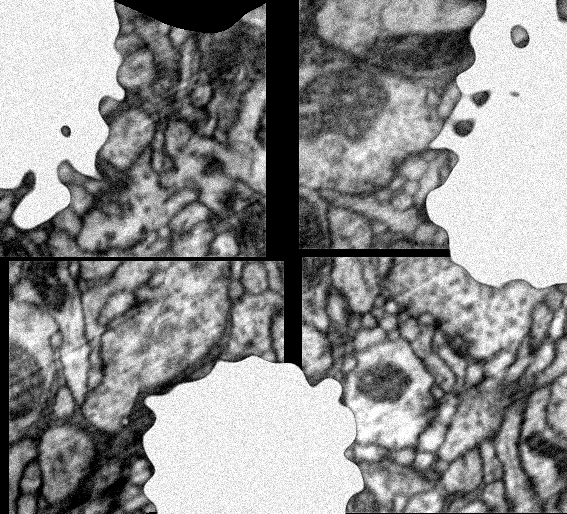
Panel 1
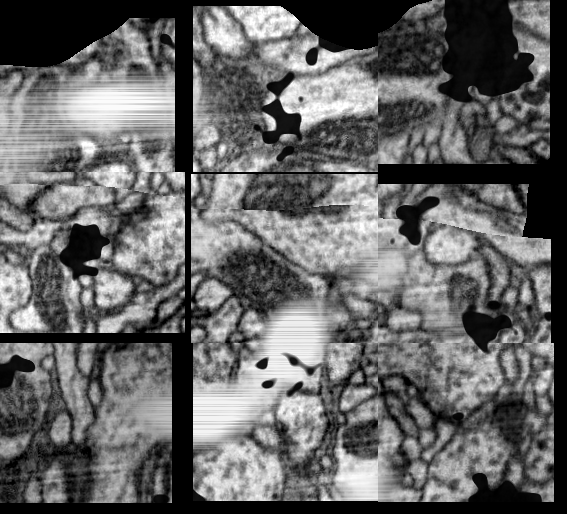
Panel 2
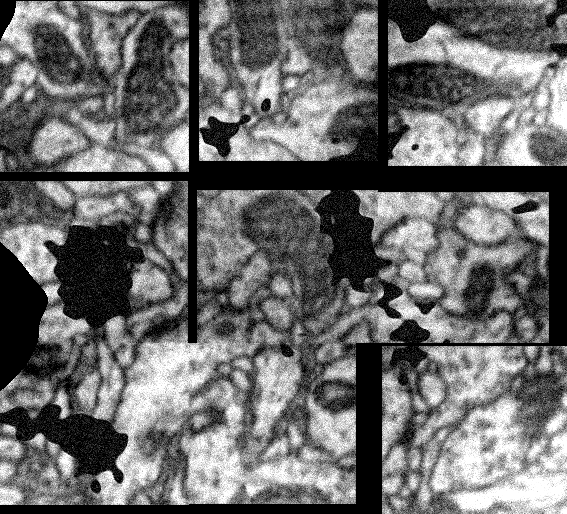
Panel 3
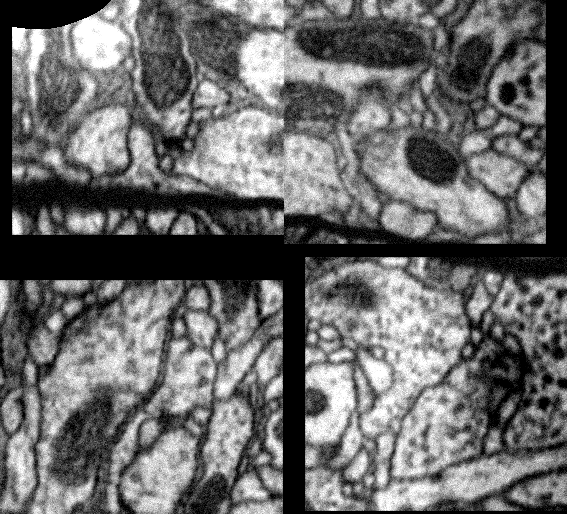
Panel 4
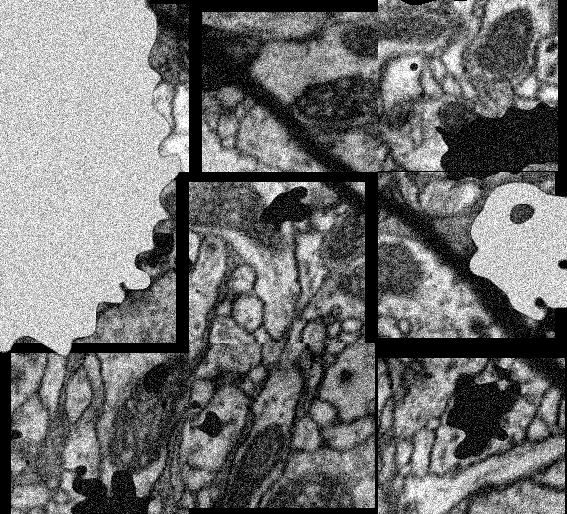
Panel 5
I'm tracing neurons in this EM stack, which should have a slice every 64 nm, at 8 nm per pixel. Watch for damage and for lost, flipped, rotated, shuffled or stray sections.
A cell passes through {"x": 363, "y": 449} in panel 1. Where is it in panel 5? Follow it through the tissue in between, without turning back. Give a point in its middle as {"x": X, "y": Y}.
{"x": 307, "y": 435}

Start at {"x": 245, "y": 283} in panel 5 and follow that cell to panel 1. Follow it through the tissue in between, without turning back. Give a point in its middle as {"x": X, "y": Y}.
{"x": 225, "y": 247}

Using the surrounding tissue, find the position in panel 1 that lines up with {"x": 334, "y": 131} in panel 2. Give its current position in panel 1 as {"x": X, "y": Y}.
{"x": 381, "y": 46}

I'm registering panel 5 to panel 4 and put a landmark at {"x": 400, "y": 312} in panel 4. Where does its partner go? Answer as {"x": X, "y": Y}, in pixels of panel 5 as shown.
{"x": 430, "y": 284}

